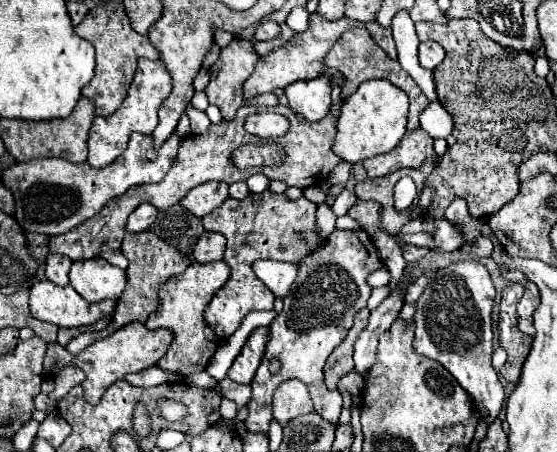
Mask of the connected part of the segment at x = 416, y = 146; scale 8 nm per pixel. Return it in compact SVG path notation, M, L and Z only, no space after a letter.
M422 129L406 131L406 135L394 151L364 159L362 165L368 171L368 177L382 177L404 167L418 169L426 157L436 155L432 149L432 141L434 139L428 137L428 133L424 133Z

